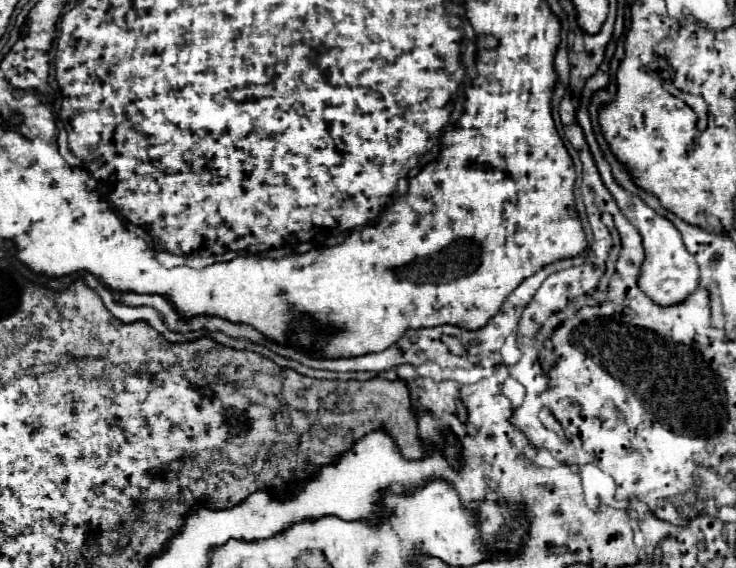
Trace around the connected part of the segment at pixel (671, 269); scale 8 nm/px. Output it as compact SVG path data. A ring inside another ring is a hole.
M616 40L610 42L608 50L606 50L606 58L604 58L604 64L600 66L600 72L592 78L586 80L586 86L582 90L582 96L580 96L580 104L578 104L578 110L576 110L576 120L578 124L582 126L584 130L584 138L590 146L590 152L592 152L592 158L594 158L594 164L600 172L600 178L604 182L604 186L610 190L610 194L614 196L614 200L618 202L622 214L636 226L636 230L640 232L642 236L642 246L644 246L644 262L640 266L640 276L638 276L638 288L658 306L674 306L674 304L682 304L696 288L698 288L698 264L694 260L694 256L682 246L682 236L678 234L678 230L674 228L672 222L668 222L666 218L658 216L650 206L646 206L640 198L632 196L630 192L626 192L624 188L620 188L614 178L612 178L612 172L610 172L610 166L608 162L604 160L600 148L598 148L598 142L594 138L594 132L592 132L592 124L590 124L590 116L588 116L588 98L592 96L592 92L604 88L608 84L608 64L610 64L610 58L612 58L612 52L614 52L614 46L616 46Z

